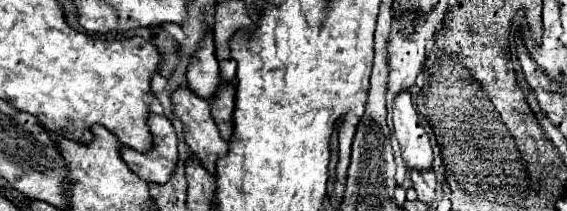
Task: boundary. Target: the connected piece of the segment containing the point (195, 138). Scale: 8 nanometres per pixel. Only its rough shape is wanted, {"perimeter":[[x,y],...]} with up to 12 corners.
{"perimeter":[[190,88],[172,92],[184,140],[214,174],[228,144],[210,102]]}

